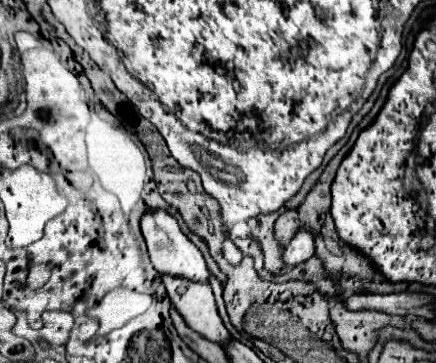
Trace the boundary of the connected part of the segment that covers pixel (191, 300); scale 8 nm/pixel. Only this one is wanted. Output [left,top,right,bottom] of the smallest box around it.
[163,276,233,346]

